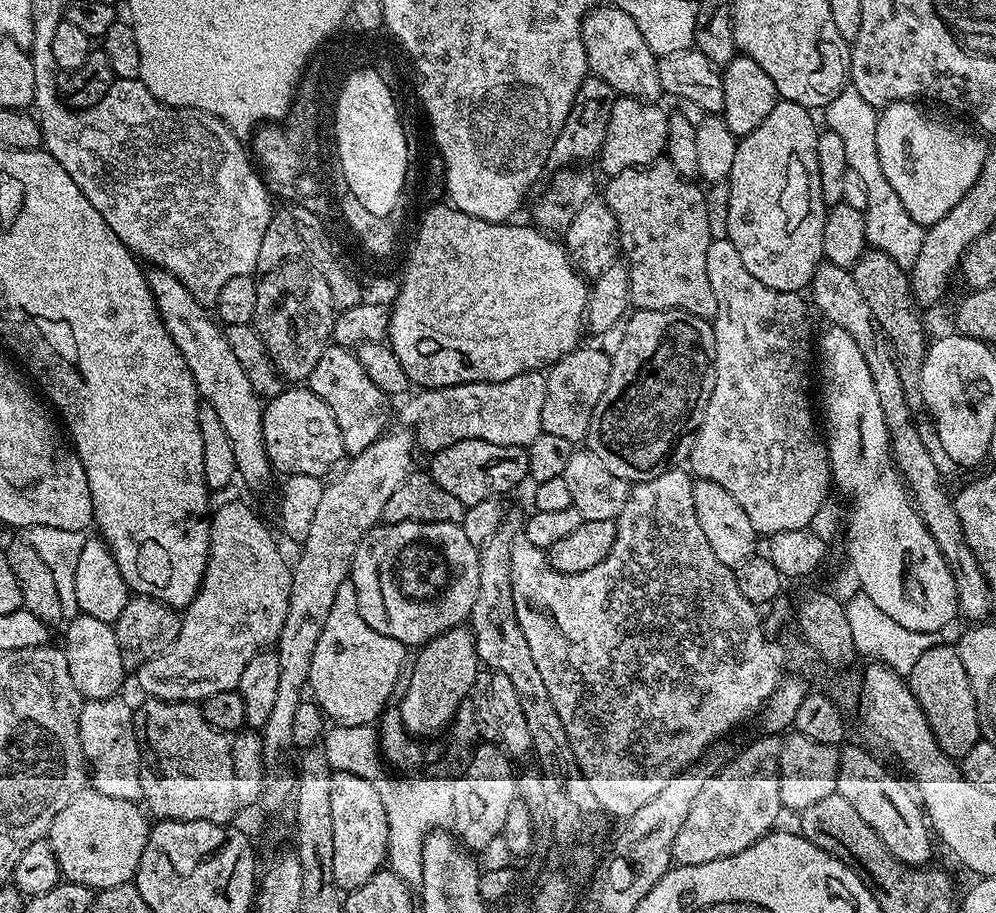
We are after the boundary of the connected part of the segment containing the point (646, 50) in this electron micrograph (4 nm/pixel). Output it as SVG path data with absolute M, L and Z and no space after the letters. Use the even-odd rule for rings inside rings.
M597 6L581 19L580 33L589 69L606 81L615 92L645 102L655 101L656 95L661 95L656 69L658 56L646 44L646 39L642 38L641 31L628 14L611 6Z

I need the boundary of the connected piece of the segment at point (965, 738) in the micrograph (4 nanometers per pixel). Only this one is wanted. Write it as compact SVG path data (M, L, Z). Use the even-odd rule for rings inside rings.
M936 643L914 666L914 670L906 673L908 689L914 694L938 746L944 755L952 761L959 761L980 741L980 719L978 706L974 702L974 690L970 686L970 678L966 674L966 666L962 666L962 658L958 658L955 647L951 643Z

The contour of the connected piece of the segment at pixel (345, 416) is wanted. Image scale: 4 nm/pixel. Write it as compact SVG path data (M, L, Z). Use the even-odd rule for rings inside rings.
M329 346L322 358L318 358L318 366L314 366L314 370L308 375L306 387L315 396L322 398L326 406L330 406L330 414L334 414L334 422L338 422L342 446L349 457L362 454L379 436L383 436L389 427L390 398L385 392L378 390L374 382L370 382L370 377L366 370L362 370L362 362L358 362L355 351Z

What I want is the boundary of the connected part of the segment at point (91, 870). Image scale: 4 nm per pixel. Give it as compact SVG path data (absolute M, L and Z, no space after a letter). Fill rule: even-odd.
M85 790L78 794L78 798L74 798L74 802L66 806L66 810L61 810L58 818L54 818L46 839L54 850L60 875L67 883L103 890L127 884L135 877L138 862L142 862L142 850L146 850L149 827L149 817L137 801L110 798L106 794Z

